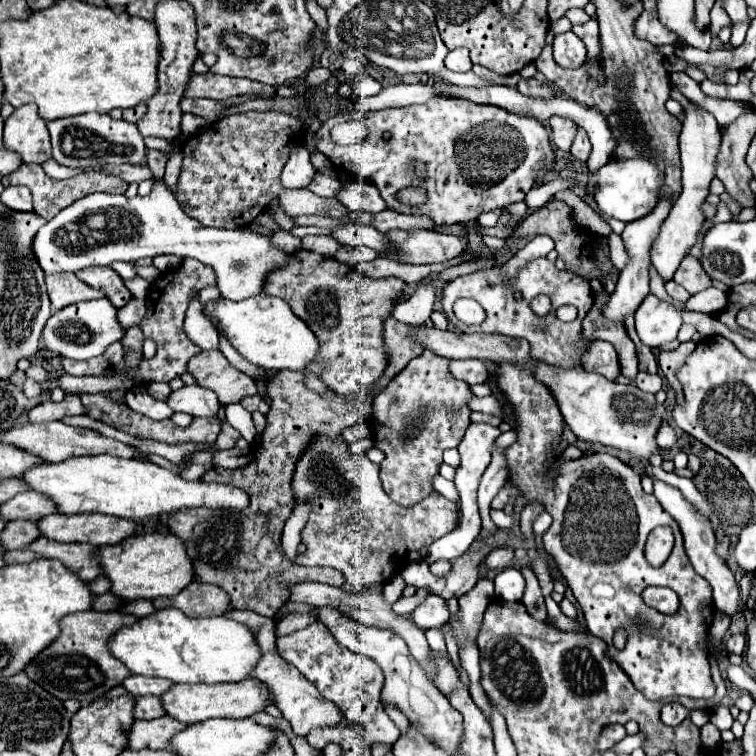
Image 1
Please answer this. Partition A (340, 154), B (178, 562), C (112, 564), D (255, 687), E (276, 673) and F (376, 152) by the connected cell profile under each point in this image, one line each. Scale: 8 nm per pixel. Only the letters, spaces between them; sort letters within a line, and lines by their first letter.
A F
B C
D
E

